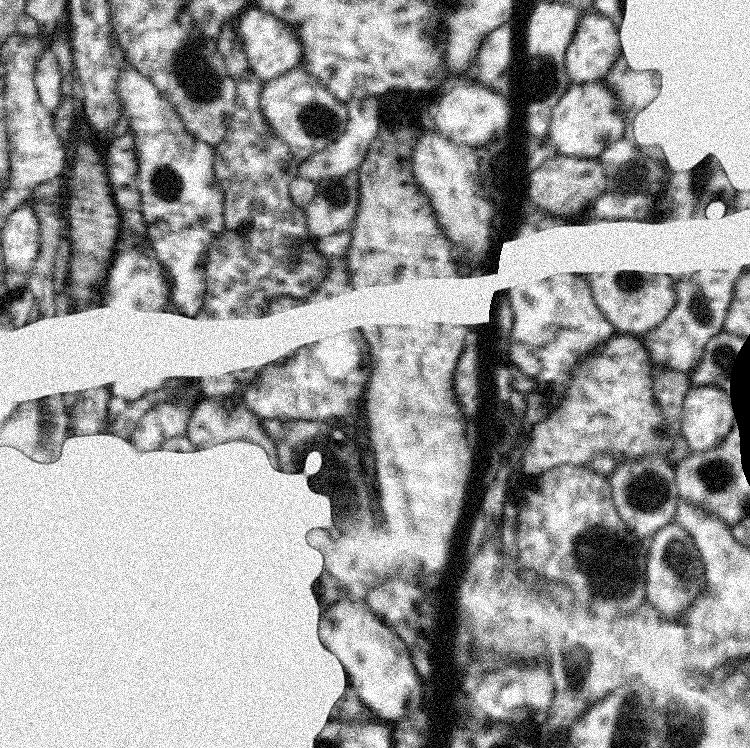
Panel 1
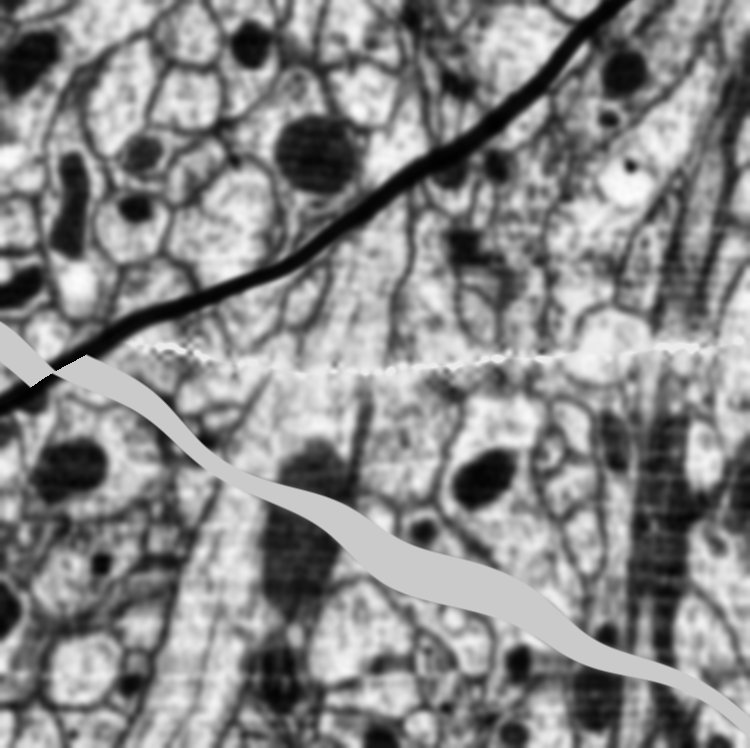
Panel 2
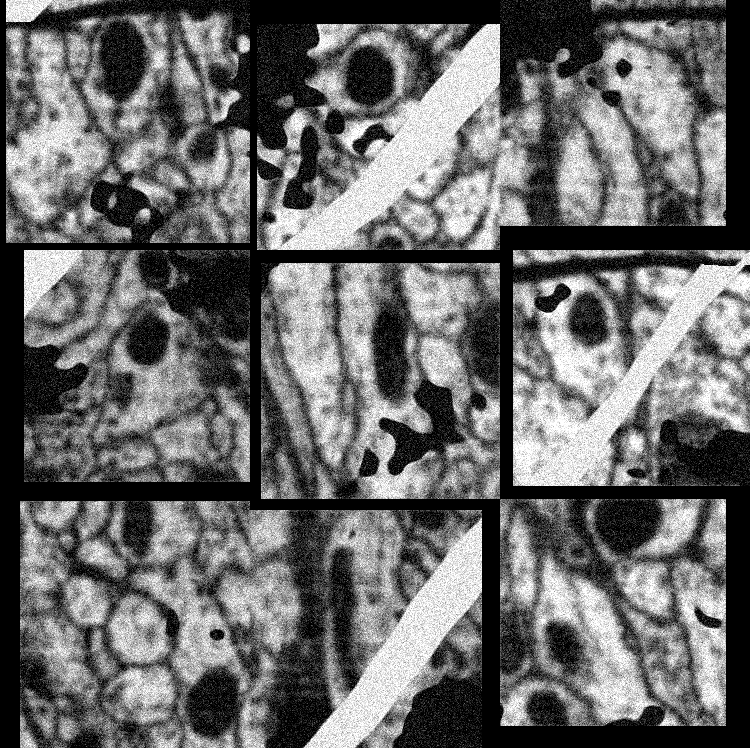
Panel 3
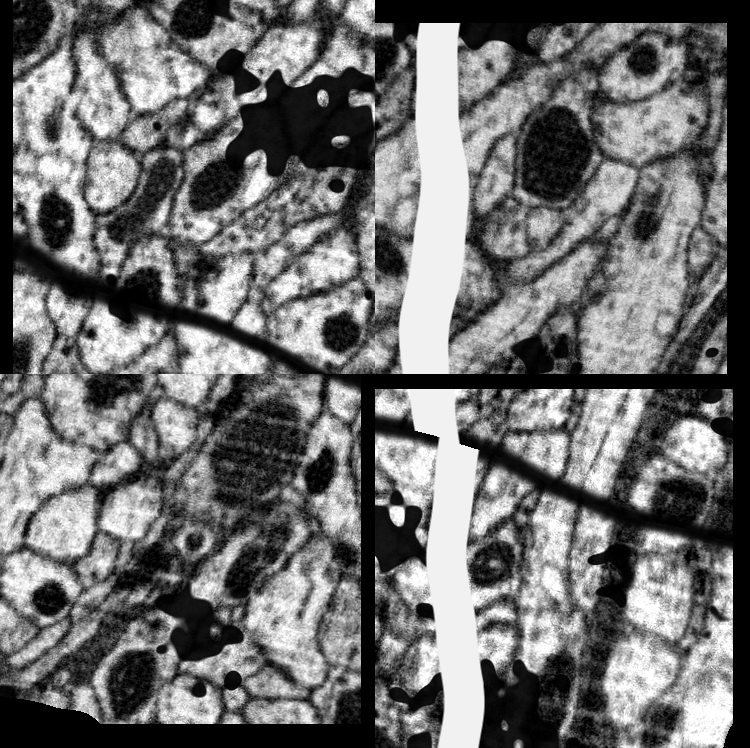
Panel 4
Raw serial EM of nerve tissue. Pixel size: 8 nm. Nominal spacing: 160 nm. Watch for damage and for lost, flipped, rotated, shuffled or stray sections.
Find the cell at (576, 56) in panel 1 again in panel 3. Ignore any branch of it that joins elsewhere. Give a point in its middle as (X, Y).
(377, 68)

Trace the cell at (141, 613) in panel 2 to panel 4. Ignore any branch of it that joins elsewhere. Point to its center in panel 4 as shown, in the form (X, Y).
(128, 512)

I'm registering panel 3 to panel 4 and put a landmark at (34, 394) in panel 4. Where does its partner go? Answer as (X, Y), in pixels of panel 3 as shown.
(199, 512)

